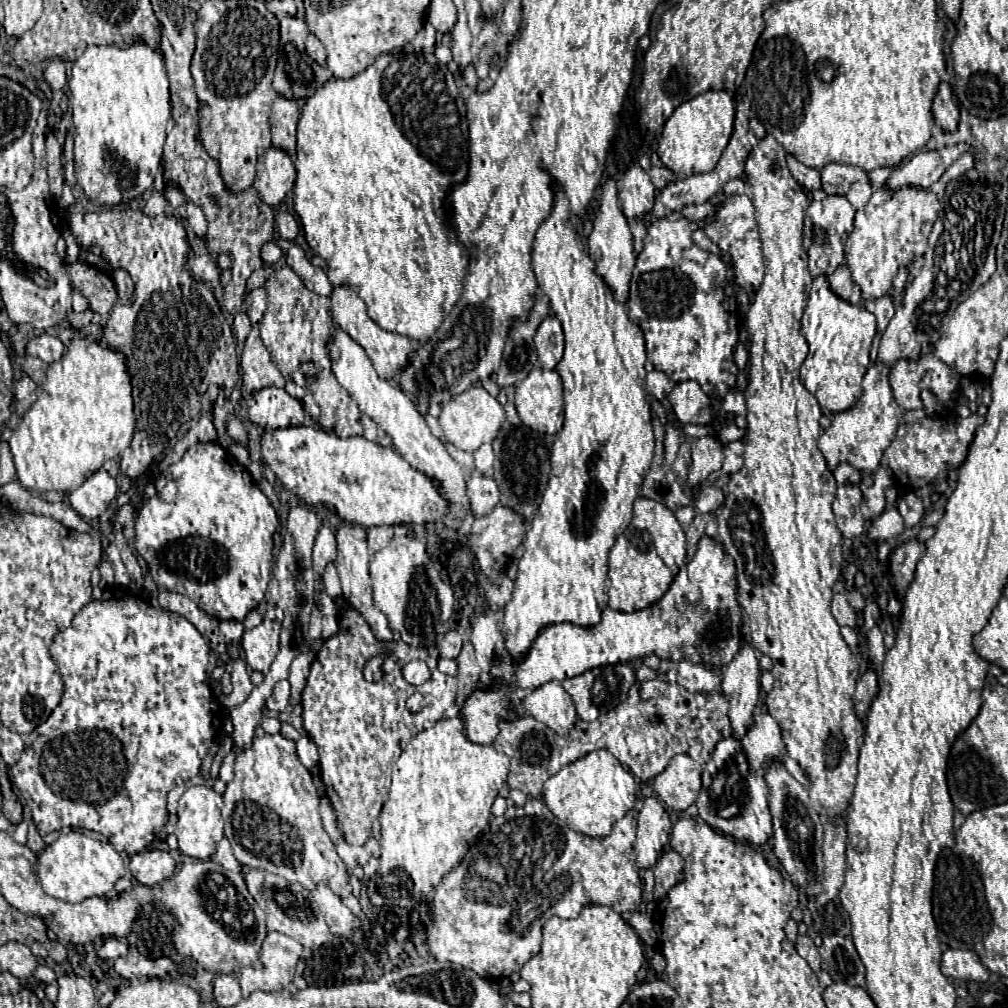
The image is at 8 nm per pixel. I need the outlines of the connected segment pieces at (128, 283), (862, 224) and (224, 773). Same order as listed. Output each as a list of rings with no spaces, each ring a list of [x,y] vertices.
[[[117,269],[117,271],[113,271],[113,281],[115,281],[115,285],[117,285],[119,299],[121,299],[123,303],[129,303],[129,301],[133,299],[133,281],[131,281],[131,277],[129,277],[125,271]]]
[[[875,189],[865,209],[855,213],[855,229],[845,243],[845,263],[851,269],[851,279],[859,285],[863,299],[875,299],[889,293],[889,285],[899,265],[911,265],[915,257],[923,255],[925,241],[937,217],[937,199],[931,191]]]
[[[233,752],[228,753],[223,759],[219,770],[219,778],[225,783],[228,783],[234,779],[234,761],[235,754]]]

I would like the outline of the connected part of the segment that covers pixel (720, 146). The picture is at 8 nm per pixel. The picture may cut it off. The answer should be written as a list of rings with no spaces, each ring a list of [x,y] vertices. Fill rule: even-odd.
[[[707,91],[691,101],[681,103],[673,115],[667,119],[661,141],[659,141],[659,157],[665,167],[669,167],[677,177],[689,177],[693,173],[711,171],[721,151],[725,149],[727,141],[733,133],[733,119],[735,119],[735,105],[729,91]]]

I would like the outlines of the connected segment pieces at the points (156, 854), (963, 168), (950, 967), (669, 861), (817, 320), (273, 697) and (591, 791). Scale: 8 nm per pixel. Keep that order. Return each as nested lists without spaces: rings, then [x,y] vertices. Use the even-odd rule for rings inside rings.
[[[147,849],[141,853],[135,853],[129,861],[129,871],[131,875],[141,883],[141,885],[157,885],[173,875],[175,861],[169,853],[157,851],[157,849]]]
[[[965,153],[963,157],[959,157],[941,177],[941,183],[947,184],[949,181],[955,179],[955,177],[961,177],[963,173],[967,173],[969,169],[973,169],[973,157],[971,153]]]
[[[949,949],[943,953],[941,973],[959,981],[975,981],[985,983],[989,979],[989,971],[981,965],[979,955],[967,949]]]
[[[673,849],[667,851],[659,861],[657,865],[653,867],[653,873],[655,873],[655,899],[661,899],[665,897],[667,889],[673,887],[679,877],[681,877],[681,867],[683,867],[683,857],[679,853],[675,853]]]
[[[825,275],[813,279],[809,301],[801,317],[801,331],[809,343],[809,355],[801,365],[801,379],[805,387],[817,397],[823,411],[839,413],[853,407],[861,397],[861,379],[869,363],[869,347],[877,333],[875,317],[861,305],[839,299]]]
[[[279,681],[279,683],[273,687],[273,693],[265,699],[265,705],[267,705],[267,709],[273,711],[273,713],[285,711],[285,707],[289,705],[289,683],[287,683],[287,681]]]
[[[599,749],[551,775],[543,785],[543,801],[547,809],[575,833],[605,837],[611,833],[613,823],[623,819],[633,809],[635,789],[635,777],[623,769],[623,765],[607,749]]]

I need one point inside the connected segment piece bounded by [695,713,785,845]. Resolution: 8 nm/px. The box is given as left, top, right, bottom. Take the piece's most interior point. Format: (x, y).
(736, 803)

